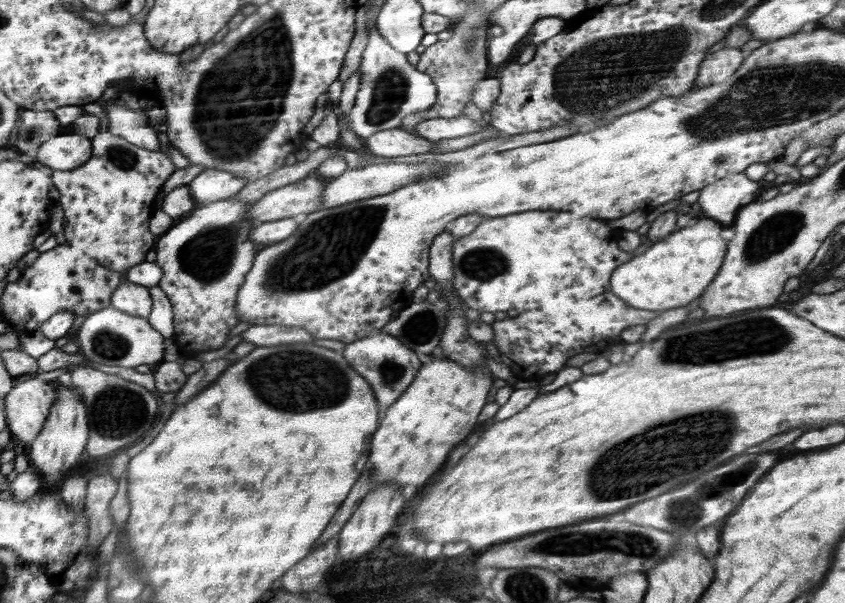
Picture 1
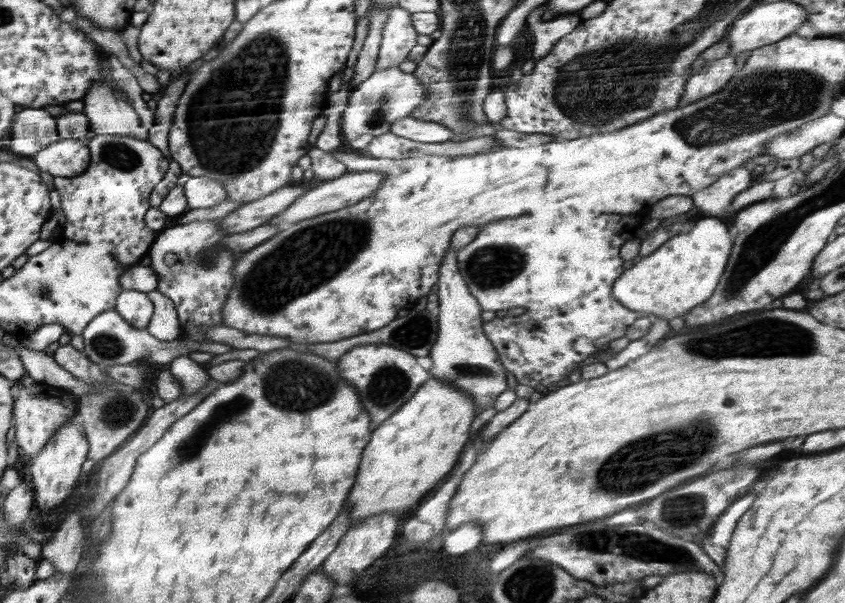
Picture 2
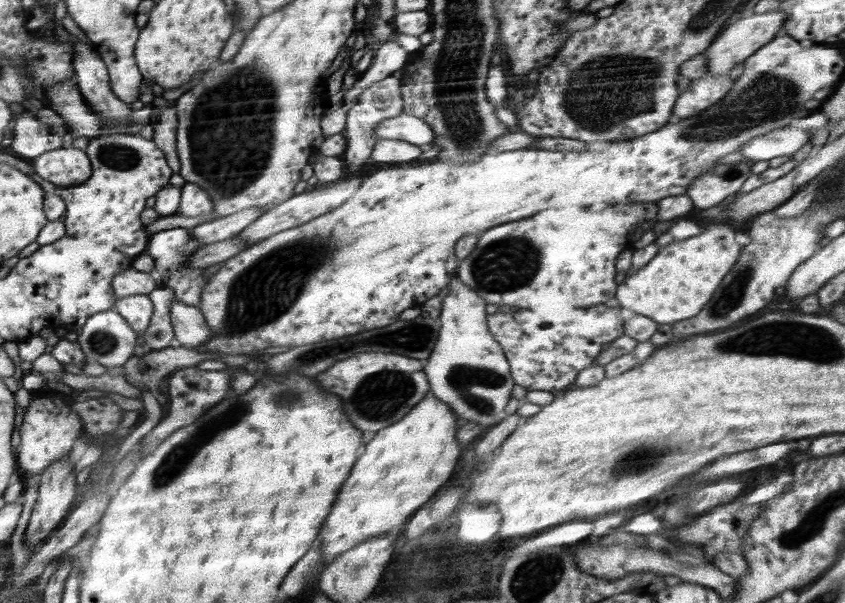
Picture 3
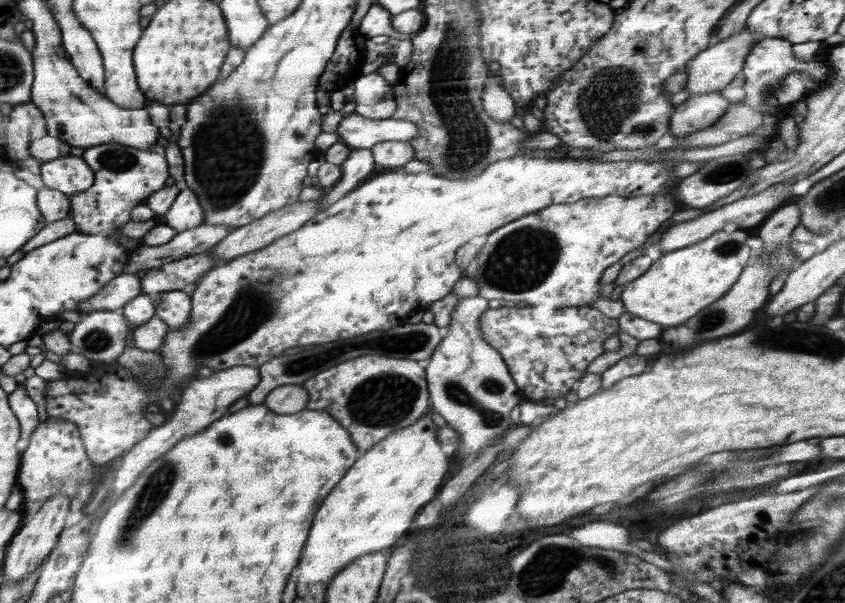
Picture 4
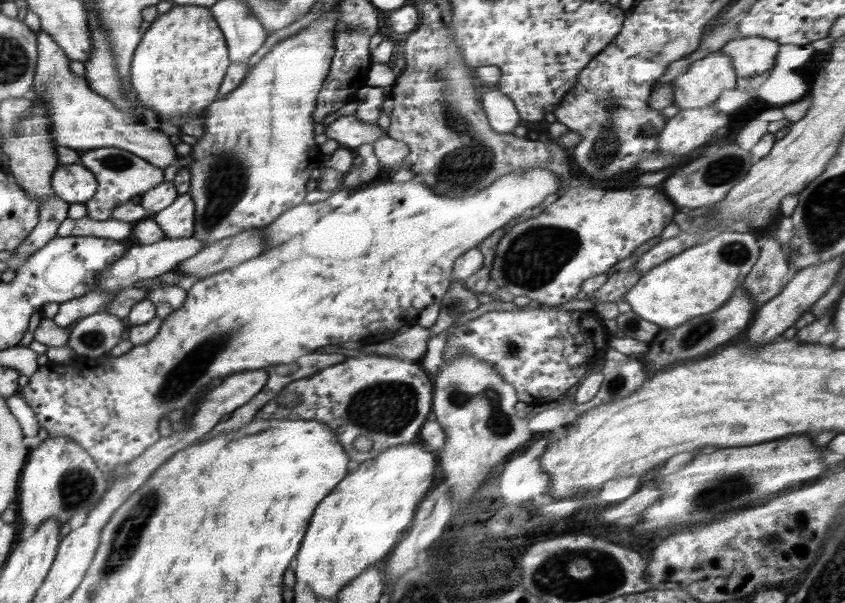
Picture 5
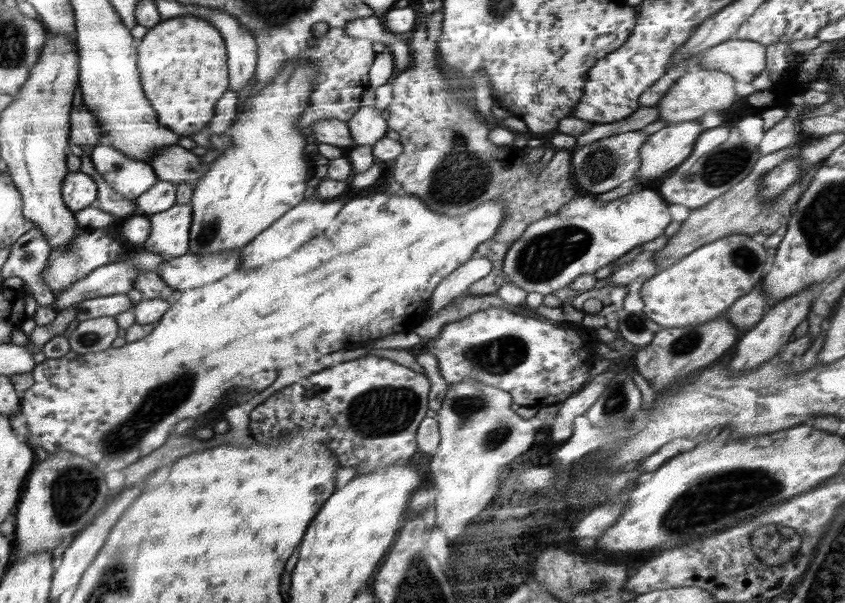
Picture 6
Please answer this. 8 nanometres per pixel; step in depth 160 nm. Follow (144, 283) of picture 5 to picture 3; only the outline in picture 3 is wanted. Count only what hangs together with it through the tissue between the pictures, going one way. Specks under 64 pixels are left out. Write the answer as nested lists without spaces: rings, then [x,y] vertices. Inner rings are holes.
[[[174,298],[170,305],[170,316],[175,338],[182,346],[196,348],[212,335],[200,309]]]

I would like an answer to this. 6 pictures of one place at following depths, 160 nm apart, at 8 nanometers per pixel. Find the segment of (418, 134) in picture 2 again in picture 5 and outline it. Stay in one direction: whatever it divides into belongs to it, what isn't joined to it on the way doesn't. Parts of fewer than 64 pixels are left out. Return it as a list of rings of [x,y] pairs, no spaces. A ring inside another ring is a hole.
[[[356,115],[342,116],[323,129],[330,140],[336,140],[340,146],[354,150],[361,144],[376,142],[387,136],[377,124],[363,122]]]

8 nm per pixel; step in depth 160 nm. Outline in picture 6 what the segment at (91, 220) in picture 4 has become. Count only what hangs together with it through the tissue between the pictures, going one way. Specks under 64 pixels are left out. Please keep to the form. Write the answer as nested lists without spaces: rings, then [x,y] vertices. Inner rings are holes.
[[[103,143],[90,149],[90,158],[104,182],[130,200],[140,198],[159,180],[156,170],[149,163],[124,156],[123,152]]]

